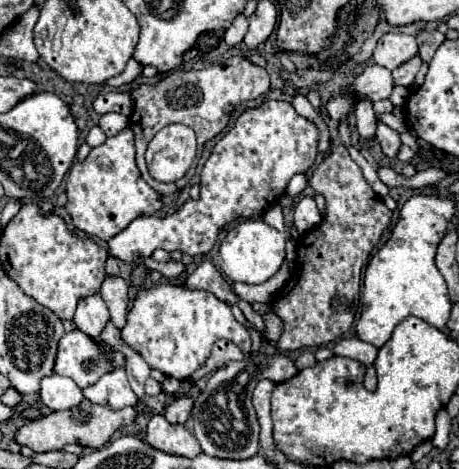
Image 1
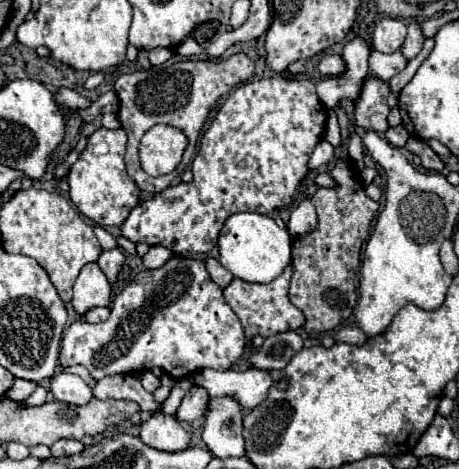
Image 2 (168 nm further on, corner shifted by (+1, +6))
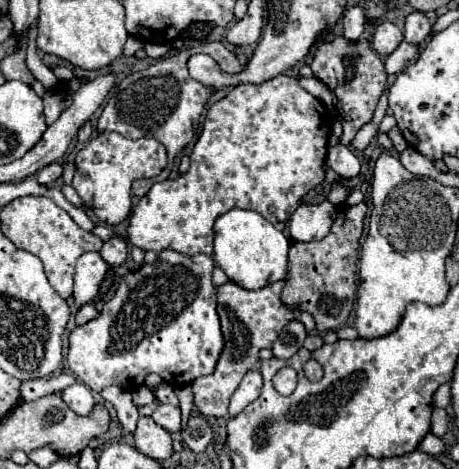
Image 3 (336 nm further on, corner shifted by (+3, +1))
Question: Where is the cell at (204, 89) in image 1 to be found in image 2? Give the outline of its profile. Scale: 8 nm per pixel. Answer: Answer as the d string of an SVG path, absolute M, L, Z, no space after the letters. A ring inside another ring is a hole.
M234 54L228 60L212 60L212 58L206 58L206 60L194 60L194 58L192 60L172 60L172 62L166 62L162 66L154 66L154 68L148 68L148 70L138 70L138 72L132 72L132 74L118 76L118 80L114 82L114 92L120 100L118 120L120 120L120 126L128 134L126 170L128 170L130 178L136 182L136 186L140 190L146 190L146 192L152 192L152 194L168 188L172 184L172 180L176 176L180 176L182 170L192 160L200 130L202 130L210 110L218 102L218 98L222 94L230 92L234 86L250 80L252 74L254 74L254 62L246 54ZM156 124L168 124L168 126L180 128L188 138L188 148L184 152L182 164L168 178L148 176L140 168L140 162L138 162L138 150L136 150L138 142L144 136L144 132L148 132Z

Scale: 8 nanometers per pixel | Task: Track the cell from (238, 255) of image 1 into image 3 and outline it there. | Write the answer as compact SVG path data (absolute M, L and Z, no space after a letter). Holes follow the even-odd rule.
M232 209L214 223L214 261L230 281L244 289L262 289L286 277L290 239L256 211Z

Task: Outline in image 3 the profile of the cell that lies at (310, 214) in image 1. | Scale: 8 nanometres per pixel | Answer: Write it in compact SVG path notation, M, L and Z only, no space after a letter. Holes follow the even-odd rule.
M332 203L300 205L288 219L288 235L292 241L324 239L332 223Z

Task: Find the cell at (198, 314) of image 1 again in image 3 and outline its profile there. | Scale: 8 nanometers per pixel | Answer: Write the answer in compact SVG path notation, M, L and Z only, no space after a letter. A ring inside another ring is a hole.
M162 251L156 263L146 263L138 271L128 273L116 295L104 305L98 319L76 327L68 337L68 367L70 371L94 391L108 385L118 385L126 391L138 389L150 373L158 373L166 383L182 387L202 375L212 375L224 349L220 319L216 313L216 289L212 285L214 259L208 255L182 255L176 251Z

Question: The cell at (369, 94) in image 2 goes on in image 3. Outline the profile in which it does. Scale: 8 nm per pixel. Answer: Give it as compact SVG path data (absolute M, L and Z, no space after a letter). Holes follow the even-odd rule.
M336 37L330 43L322 41L318 45L310 67L314 71L314 77L320 79L328 89L332 89L336 93L338 103L342 107L342 117L348 121L344 125L344 133L340 137L340 143L350 145L350 141L354 139L358 129L372 121L378 99L380 99L382 91L386 89L388 75L384 71L384 63L382 63L380 55L370 49L366 39L360 39L358 43L346 43L346 39Z

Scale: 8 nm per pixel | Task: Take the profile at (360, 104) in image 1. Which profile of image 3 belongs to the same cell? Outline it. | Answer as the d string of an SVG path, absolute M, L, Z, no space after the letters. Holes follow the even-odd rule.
M348 7L344 11L342 17L342 25L344 25L344 37L348 41L358 41L364 33L364 23L366 23L366 15L362 11L362 7Z

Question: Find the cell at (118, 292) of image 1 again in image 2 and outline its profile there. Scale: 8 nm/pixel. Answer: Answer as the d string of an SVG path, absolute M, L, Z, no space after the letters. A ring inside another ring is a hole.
M112 248L112 250L104 250L98 258L98 264L102 268L102 272L108 276L110 282L116 282L116 274L124 264L124 254L120 248Z

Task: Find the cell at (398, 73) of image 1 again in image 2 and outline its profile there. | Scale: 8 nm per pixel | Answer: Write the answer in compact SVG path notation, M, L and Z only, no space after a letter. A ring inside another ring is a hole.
M410 22L408 24L408 36L406 36L406 42L402 44L402 52L408 60L412 60L420 50L422 50L422 44L424 44L424 34L422 34L422 28L418 22Z

